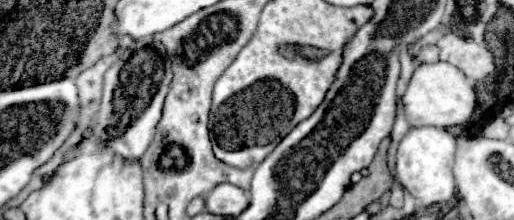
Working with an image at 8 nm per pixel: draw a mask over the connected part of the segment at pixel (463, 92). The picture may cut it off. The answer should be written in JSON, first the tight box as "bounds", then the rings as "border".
{"bounds":[402,62,476,128],"border":[[[448,62],[422,64],[414,70],[414,76],[402,96],[404,110],[410,126],[436,126],[450,128],[466,124],[476,108],[476,88],[468,82],[464,72]]]}

